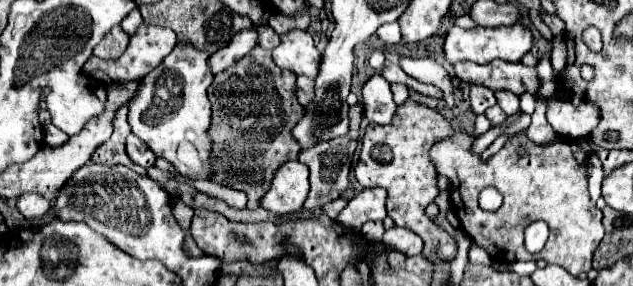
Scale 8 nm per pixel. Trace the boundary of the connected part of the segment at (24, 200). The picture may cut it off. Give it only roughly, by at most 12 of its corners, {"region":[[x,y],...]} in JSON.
{"region":[[36,193],[18,197],[16,207],[26,219],[40,219],[50,201]]}

